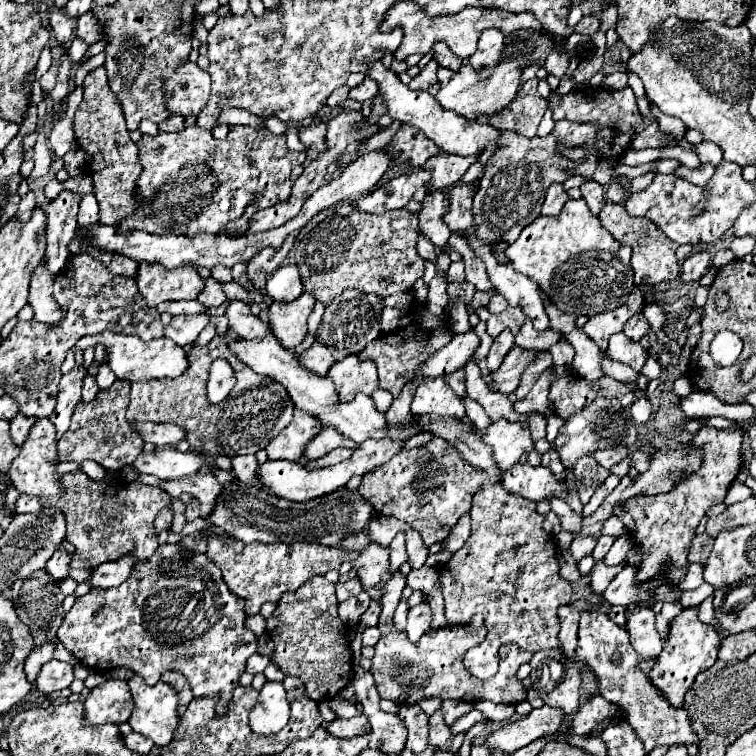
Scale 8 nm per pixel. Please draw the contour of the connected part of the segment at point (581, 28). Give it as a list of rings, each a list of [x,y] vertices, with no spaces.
[[[583,16],[581,20],[579,20],[579,24],[575,26],[575,32],[579,32],[579,34],[595,34],[599,30],[599,20],[595,18],[595,16]]]

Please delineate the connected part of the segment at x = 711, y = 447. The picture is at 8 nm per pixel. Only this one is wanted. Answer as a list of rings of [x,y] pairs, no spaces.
[[[701,428],[693,434],[693,438],[689,440],[693,448],[701,448],[703,450],[703,458],[701,458],[701,468],[693,474],[687,474],[683,480],[679,480],[679,484],[675,486],[675,490],[667,492],[667,494],[657,494],[657,496],[647,496],[647,494],[639,494],[637,498],[631,498],[627,502],[621,504],[621,508],[625,512],[629,512],[635,520],[635,530],[631,532],[631,538],[635,542],[635,546],[641,550],[641,562],[637,566],[637,580],[639,582],[651,582],[653,578],[665,578],[659,586],[655,586],[653,590],[653,600],[655,602],[677,602],[679,600],[679,584],[671,582],[667,578],[667,570],[663,566],[663,562],[671,560],[671,568],[687,568],[687,554],[689,554],[689,546],[691,546],[691,538],[695,534],[695,528],[699,524],[699,520],[705,516],[705,512],[723,502],[727,488],[731,486],[731,482],[735,480],[735,476],[739,474],[739,466],[741,466],[741,430],[717,430],[717,428]]]

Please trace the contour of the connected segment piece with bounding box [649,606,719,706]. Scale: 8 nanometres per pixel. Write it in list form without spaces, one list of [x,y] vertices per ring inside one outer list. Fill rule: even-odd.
[[[699,606],[683,608],[683,612],[671,620],[669,638],[655,662],[655,666],[649,672],[649,680],[663,692],[663,696],[673,702],[673,706],[683,706],[683,694],[691,688],[691,682],[695,680],[695,674],[699,670],[705,670],[713,666],[719,652],[719,638],[717,632],[699,620]]]

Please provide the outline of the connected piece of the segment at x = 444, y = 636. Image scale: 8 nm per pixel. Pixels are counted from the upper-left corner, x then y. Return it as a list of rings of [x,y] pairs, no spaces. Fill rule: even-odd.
[[[395,572],[391,576],[391,580],[383,586],[383,598],[381,598],[383,612],[379,618],[381,640],[375,644],[375,656],[373,656],[373,666],[371,666],[371,674],[375,676],[375,684],[377,684],[381,698],[387,698],[393,702],[403,702],[409,696],[409,704],[417,704],[425,698],[463,700],[463,702],[491,700],[491,702],[503,702],[503,704],[517,704],[519,700],[525,698],[523,686],[515,680],[515,674],[523,662],[531,660],[531,654],[521,652],[517,646],[501,646],[499,648],[501,662],[499,662],[497,674],[489,680],[477,680],[463,668],[461,656],[469,648],[473,648],[485,640],[485,628],[475,630],[469,624],[445,626],[439,630],[427,630],[419,642],[411,644],[407,640],[405,632],[399,632],[391,626],[393,612],[397,608],[403,588],[405,588],[403,572]]]

